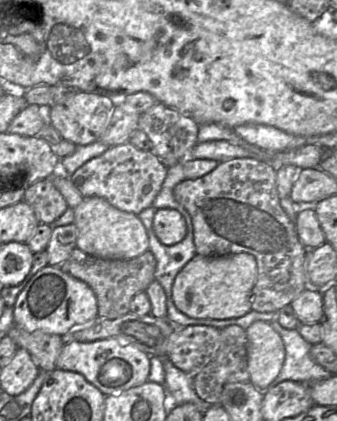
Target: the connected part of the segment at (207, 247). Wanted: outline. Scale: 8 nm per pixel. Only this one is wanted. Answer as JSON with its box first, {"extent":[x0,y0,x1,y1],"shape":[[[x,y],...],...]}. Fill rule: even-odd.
{"extent":[173,158,309,312],"shape":[[[235,158],[220,162],[208,174],[196,179],[184,179],[173,189],[174,198],[188,211],[193,223],[196,254],[225,256],[248,253],[257,262],[257,278],[252,291],[251,310],[278,312],[309,287],[306,276],[307,249],[301,243],[296,224],[280,204],[276,185],[276,170],[255,158]]]}

